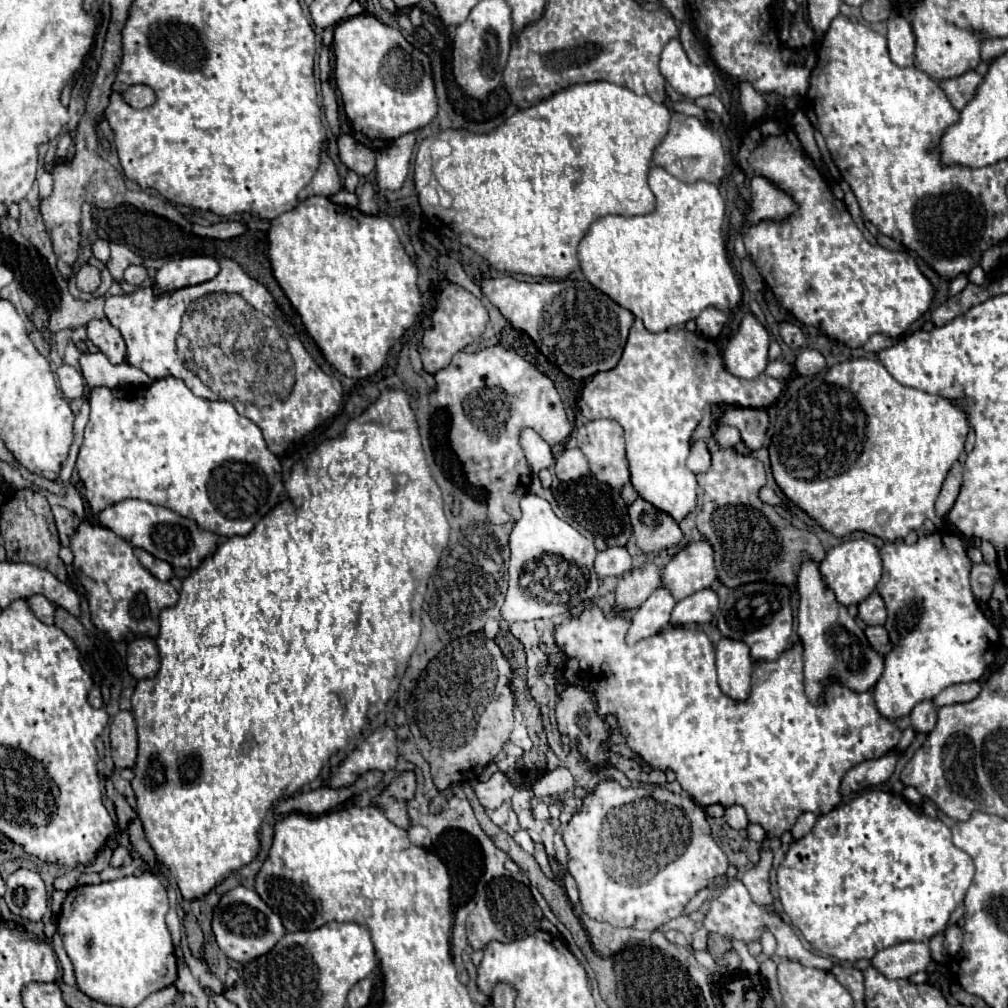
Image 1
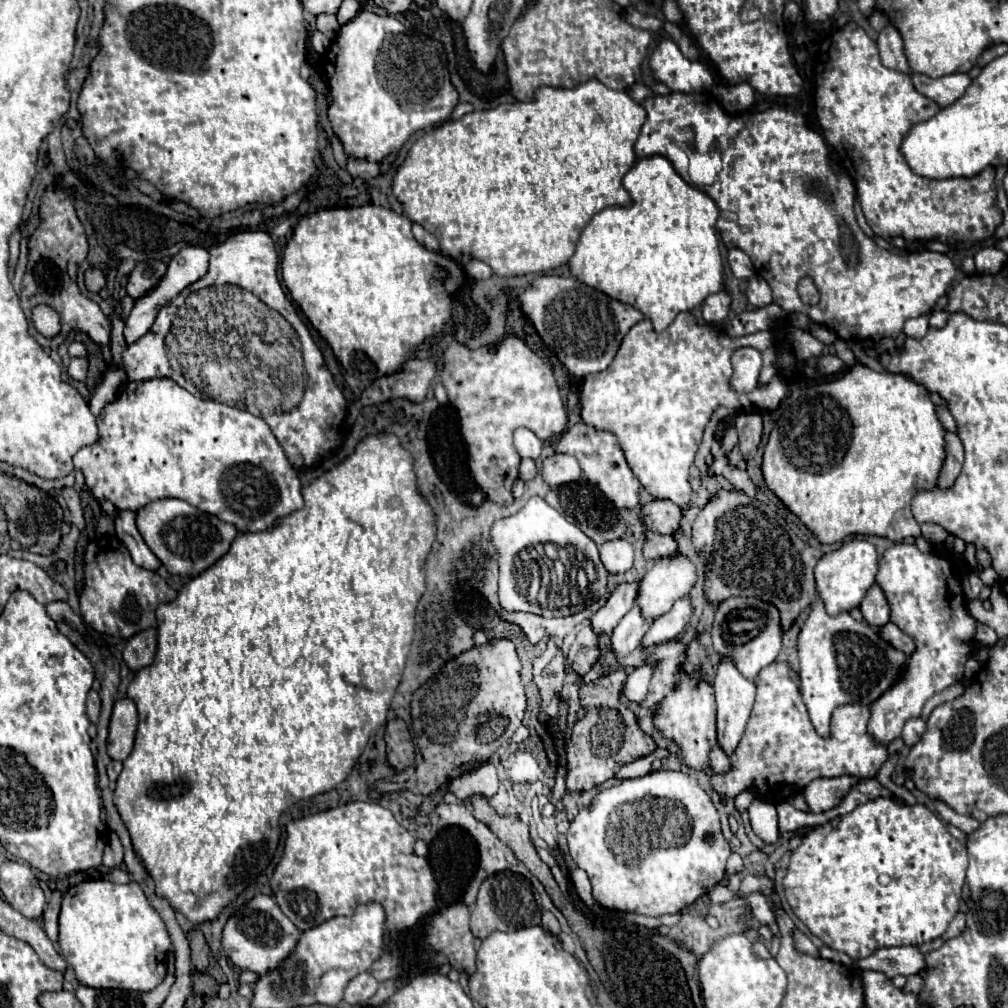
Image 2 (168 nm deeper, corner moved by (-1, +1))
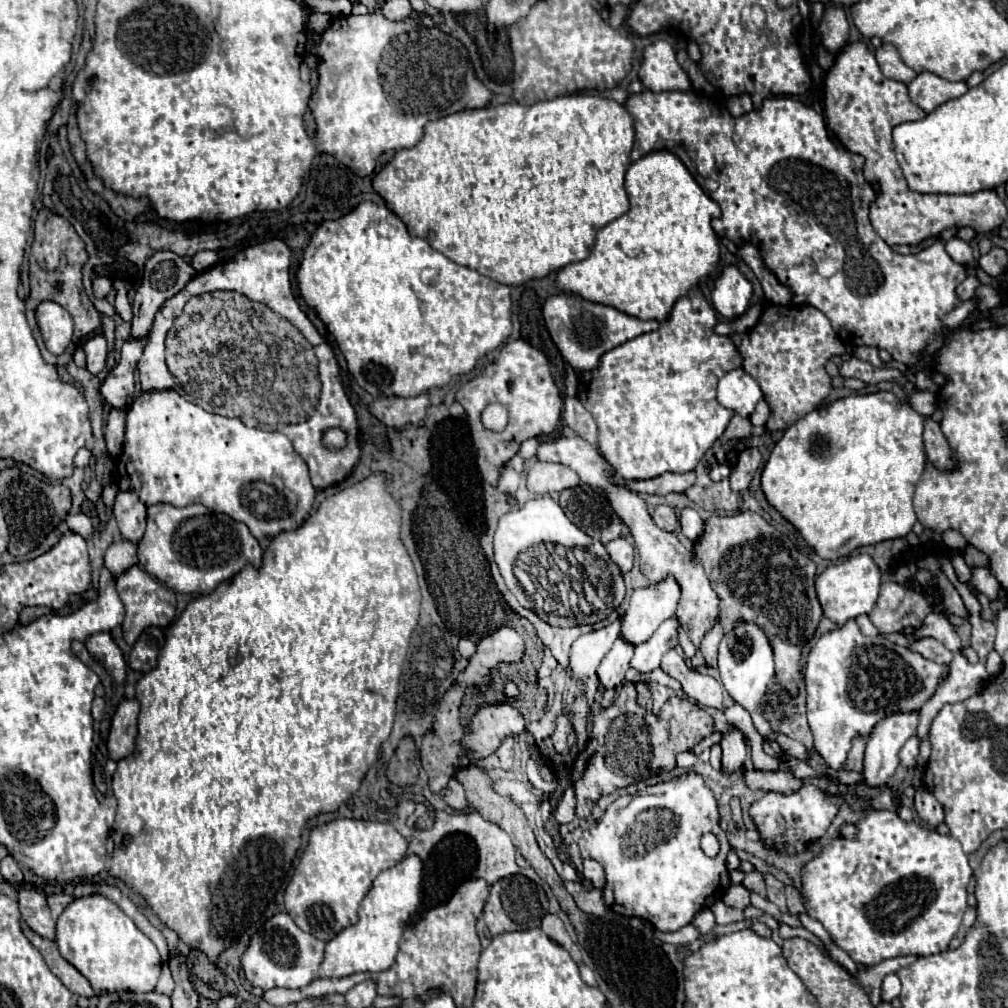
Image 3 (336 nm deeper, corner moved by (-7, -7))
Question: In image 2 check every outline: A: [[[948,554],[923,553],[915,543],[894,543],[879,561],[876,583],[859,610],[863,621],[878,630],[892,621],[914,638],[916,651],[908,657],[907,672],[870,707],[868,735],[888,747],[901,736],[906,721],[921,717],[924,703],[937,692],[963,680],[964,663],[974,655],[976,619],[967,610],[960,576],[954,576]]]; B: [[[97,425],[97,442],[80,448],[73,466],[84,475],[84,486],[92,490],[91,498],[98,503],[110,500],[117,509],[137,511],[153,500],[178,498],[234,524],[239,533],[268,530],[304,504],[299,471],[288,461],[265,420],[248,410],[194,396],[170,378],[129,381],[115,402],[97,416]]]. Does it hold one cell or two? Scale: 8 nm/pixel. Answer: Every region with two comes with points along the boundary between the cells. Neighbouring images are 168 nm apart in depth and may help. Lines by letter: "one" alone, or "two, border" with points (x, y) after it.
A: two, border (876, 582), (889, 606), (890, 620)
B: one

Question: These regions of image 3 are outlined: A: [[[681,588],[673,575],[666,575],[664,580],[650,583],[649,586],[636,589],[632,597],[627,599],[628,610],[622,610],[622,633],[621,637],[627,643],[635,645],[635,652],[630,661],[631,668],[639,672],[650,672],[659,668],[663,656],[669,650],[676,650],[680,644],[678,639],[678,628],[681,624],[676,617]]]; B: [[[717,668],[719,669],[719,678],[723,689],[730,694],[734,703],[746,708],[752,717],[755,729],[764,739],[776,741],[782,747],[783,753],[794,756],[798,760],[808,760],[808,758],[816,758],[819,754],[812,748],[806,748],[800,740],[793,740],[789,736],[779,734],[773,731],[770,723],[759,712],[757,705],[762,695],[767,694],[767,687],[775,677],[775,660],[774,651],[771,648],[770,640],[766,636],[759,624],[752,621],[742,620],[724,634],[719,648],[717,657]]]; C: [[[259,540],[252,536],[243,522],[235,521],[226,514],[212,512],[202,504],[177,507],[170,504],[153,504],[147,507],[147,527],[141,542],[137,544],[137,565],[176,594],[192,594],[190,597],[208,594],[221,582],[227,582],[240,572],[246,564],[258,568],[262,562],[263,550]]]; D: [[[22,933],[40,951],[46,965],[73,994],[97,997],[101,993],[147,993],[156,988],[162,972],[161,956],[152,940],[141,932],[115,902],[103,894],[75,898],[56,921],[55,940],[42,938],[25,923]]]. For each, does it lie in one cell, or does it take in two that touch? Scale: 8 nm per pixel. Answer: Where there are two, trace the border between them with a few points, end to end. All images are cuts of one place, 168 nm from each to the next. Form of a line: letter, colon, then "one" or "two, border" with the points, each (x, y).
A: two, border (674, 616), (668, 617), (644, 642), (635, 645)
B: one
C: one
D: two, border (55, 940), (60, 954), (77, 969), (96, 991), (101, 992)

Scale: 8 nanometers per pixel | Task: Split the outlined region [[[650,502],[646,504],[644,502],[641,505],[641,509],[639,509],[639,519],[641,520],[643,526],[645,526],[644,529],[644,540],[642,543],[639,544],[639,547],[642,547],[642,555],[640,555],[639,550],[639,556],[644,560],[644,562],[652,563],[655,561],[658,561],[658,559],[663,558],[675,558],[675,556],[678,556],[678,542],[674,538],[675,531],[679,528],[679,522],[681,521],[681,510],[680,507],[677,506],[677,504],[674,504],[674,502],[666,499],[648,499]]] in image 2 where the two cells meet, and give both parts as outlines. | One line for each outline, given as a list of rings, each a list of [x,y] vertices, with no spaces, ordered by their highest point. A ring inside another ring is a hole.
[[[648,499],[639,509],[639,519],[645,529],[662,535],[674,535],[681,521],[681,510],[677,504],[666,499]]]
[[[644,529],[644,540],[639,544],[639,547],[642,547],[642,555],[640,555],[639,550],[640,558],[642,558],[644,562],[648,563],[652,563],[663,558],[675,558],[675,556],[678,556],[679,551],[678,542],[674,537],[674,535],[662,535],[657,534],[657,532],[652,532],[651,529]]]

